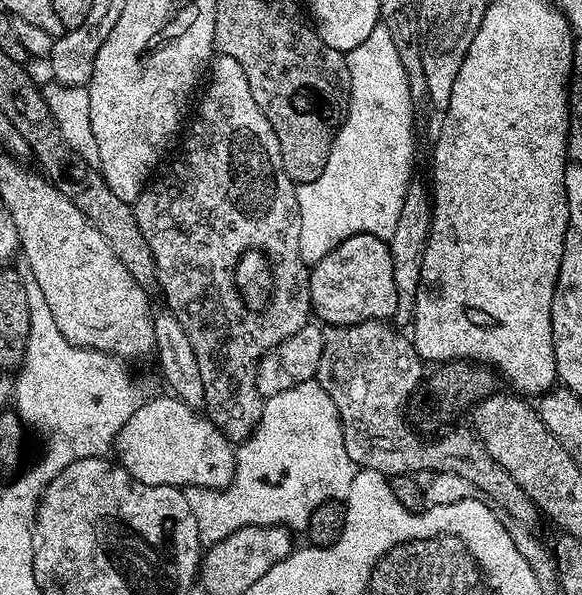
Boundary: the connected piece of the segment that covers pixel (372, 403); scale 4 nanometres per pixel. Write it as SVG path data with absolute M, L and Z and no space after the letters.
M367 320L350 326L329 326L324 331L323 356L319 360L315 380L327 392L327 396L335 400L335 408L339 412L339 420L343 428L343 444L347 447L347 456L351 456L357 467L374 470L386 476L418 472L417 470L429 470L428 472L433 474L443 472L458 474L463 476L463 480L475 484L478 495L489 500L497 498L496 505L506 515L509 513L516 525L533 528L537 518L539 519L537 505L529 499L523 488L519 488L519 484L515 484L515 480L511 480L511 472L507 472L507 468L503 468L503 464L499 464L499 460L495 460L495 456L487 452L487 448L478 440L472 429L449 430L446 434L431 439L430 442L424 442L409 427L409 422L405 419L404 406L409 402L409 394L415 393L417 385L421 382L423 360L417 355L412 341L406 335L404 338L399 331L392 330L389 325L390 323L385 320L380 322Z

